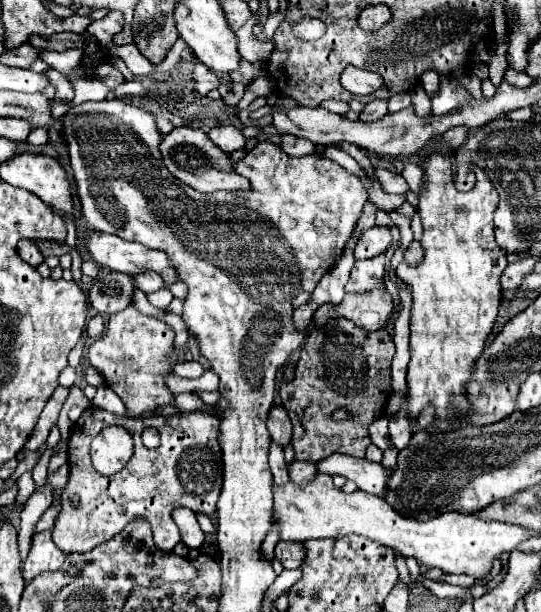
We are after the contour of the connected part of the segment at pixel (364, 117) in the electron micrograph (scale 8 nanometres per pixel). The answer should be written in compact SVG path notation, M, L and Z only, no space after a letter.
M375 100L365 106L365 110L359 114L361 122L375 122L381 120L387 114L387 102L385 100Z

